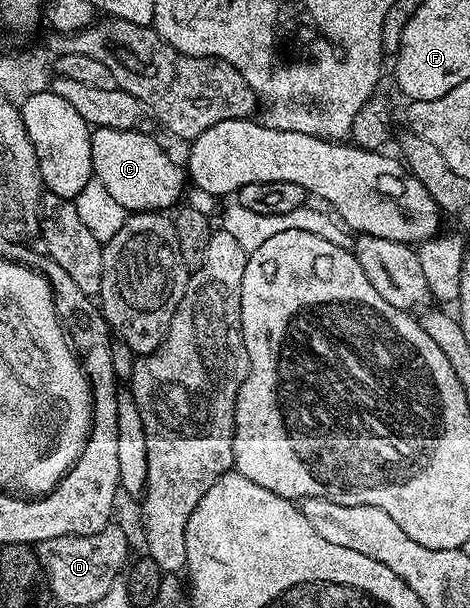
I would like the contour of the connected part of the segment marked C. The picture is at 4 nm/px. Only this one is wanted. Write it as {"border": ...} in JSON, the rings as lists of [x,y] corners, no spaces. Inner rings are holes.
{"border":[[[94,128],[90,133],[90,141],[93,177],[100,181],[116,202],[126,208],[127,213],[170,210],[179,203],[177,200],[182,196],[182,180],[184,184],[184,172],[179,161],[177,164],[142,130],[129,132],[115,128]]]}

